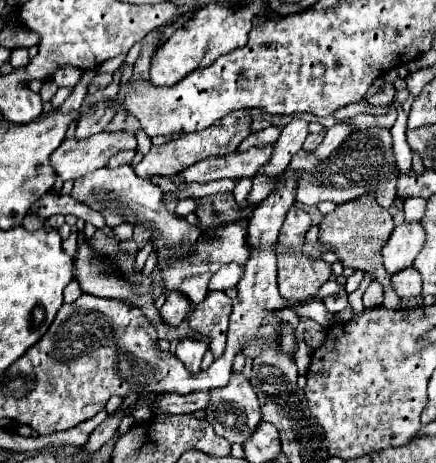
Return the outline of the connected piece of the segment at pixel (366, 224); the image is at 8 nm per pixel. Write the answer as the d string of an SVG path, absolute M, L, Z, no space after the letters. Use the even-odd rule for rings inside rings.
M366 192L366 196L360 196L358 200L350 200L346 204L336 206L334 212L326 214L320 224L318 224L318 240L334 252L344 268L358 268L358 270L372 270L376 280L384 286L384 302L386 308L400 308L400 298L398 294L390 288L390 274L384 272L382 266L382 246L390 238L394 228L392 216L388 208L382 208L378 202L374 202L374 192Z

